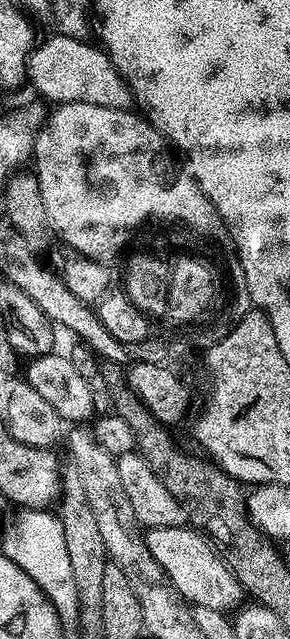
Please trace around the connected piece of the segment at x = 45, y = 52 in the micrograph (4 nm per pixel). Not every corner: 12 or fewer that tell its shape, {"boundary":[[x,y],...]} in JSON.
{"boundary":[[54,34],[27,57],[26,79],[52,105],[130,109],[102,47]]}

